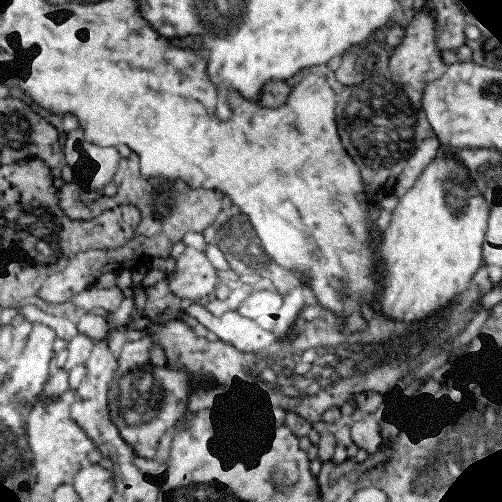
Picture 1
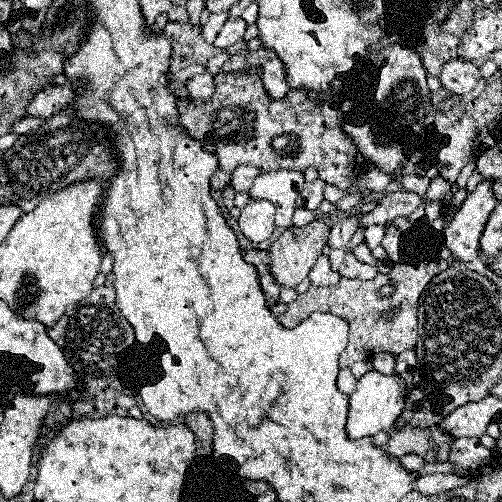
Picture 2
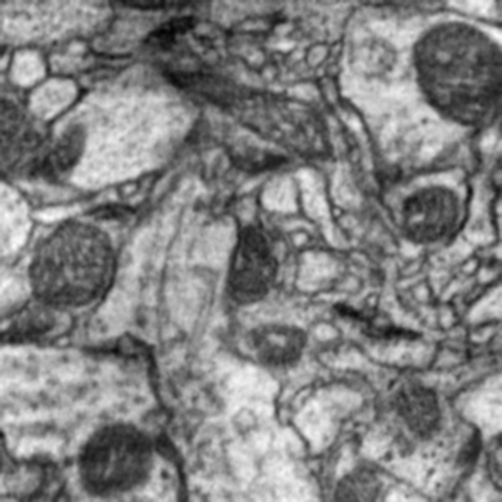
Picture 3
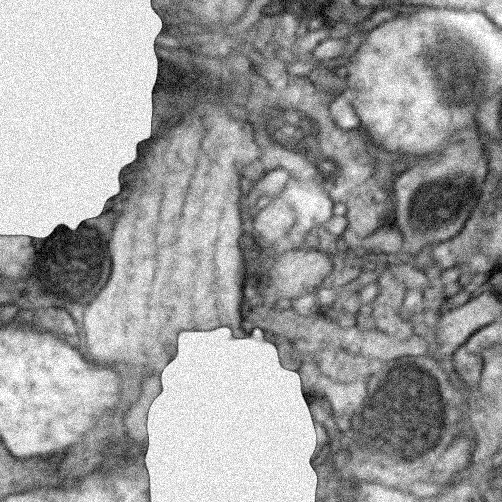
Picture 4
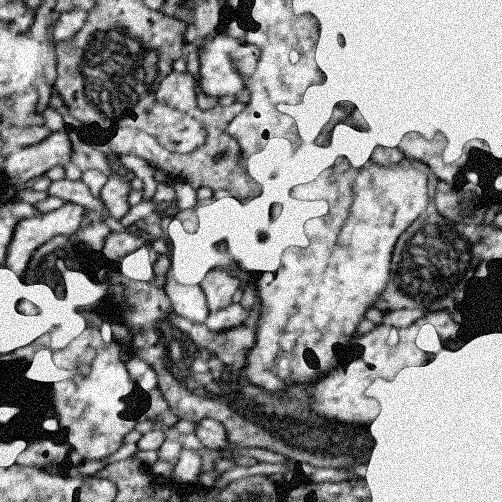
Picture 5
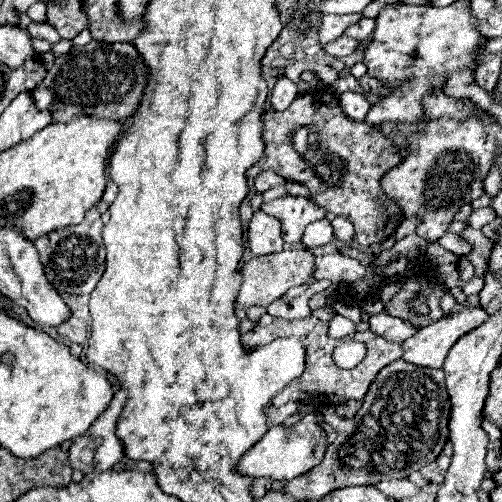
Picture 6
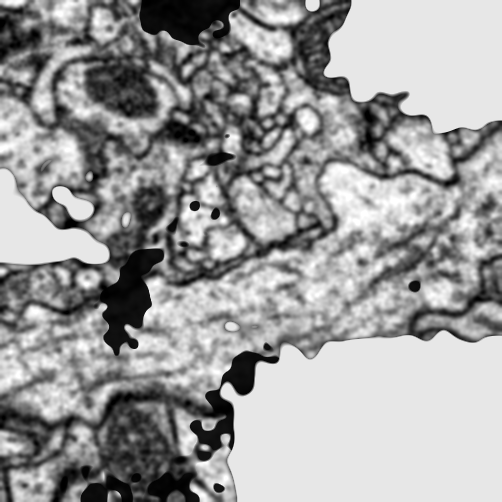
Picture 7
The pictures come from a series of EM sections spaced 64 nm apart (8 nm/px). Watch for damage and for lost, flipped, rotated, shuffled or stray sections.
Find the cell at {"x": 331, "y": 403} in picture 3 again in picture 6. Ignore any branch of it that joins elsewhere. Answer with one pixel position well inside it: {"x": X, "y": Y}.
{"x": 286, "y": 453}

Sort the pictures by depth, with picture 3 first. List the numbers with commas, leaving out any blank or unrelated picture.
3, 1, 5, 4, 2, 7, 6

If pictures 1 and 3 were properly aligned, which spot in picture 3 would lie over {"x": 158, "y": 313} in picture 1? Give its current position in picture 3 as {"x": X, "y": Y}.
{"x": 362, "y": 264}

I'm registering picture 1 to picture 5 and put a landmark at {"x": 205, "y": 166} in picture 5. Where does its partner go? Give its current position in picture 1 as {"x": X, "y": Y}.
{"x": 157, "y": 229}

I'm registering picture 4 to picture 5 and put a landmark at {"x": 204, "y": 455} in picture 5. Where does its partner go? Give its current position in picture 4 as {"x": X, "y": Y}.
{"x": 271, "y": 43}

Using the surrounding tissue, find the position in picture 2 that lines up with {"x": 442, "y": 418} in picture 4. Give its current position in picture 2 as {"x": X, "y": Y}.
{"x": 497, "y": 313}

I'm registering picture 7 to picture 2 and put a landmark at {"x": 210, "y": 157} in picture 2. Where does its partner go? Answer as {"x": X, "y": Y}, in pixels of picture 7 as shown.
{"x": 153, "y": 281}

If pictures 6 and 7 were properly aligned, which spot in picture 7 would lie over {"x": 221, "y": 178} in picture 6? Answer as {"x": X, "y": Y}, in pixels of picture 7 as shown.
{"x": 193, "y": 305}

